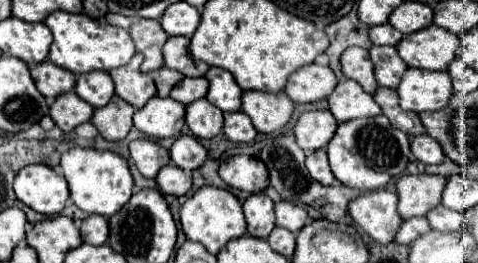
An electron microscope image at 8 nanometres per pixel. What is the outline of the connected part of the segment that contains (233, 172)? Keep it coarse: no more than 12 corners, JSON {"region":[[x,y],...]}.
{"region":[[231,157],[219,167],[229,187],[261,193],[269,187],[263,161]]}

